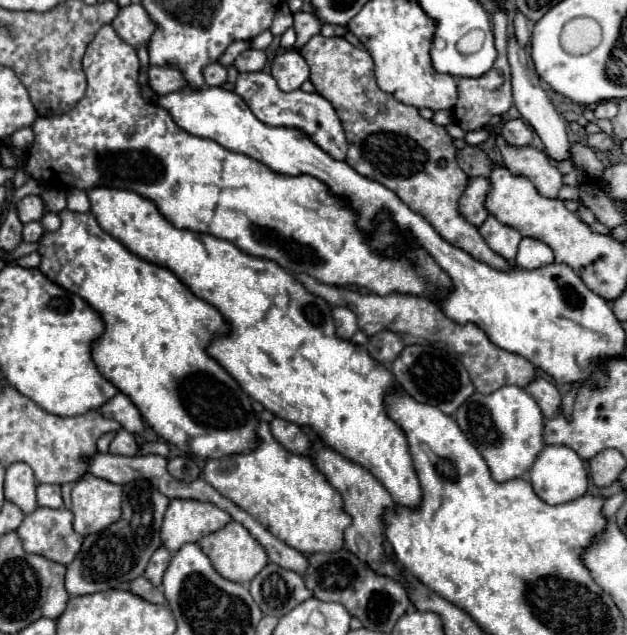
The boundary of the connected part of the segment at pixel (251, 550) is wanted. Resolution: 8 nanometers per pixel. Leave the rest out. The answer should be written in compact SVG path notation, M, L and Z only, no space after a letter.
M230 521L220 531L206 535L200 541L200 547L210 557L214 569L218 569L218 573L222 573L222 577L226 577L230 581L238 581L238 583L252 581L264 569L264 565L268 563L268 555L266 555L264 547L236 521Z

